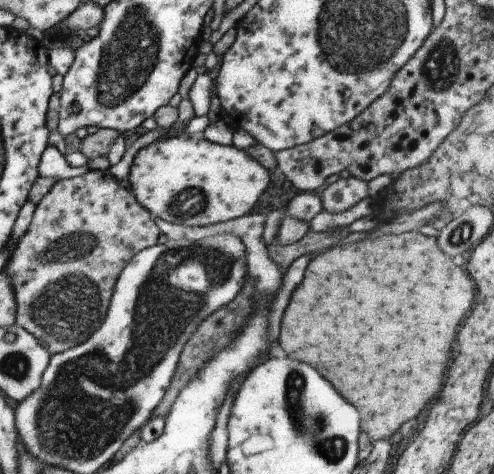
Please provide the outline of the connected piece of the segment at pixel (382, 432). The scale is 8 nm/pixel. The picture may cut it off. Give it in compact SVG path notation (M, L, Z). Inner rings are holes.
M399 234L399 236L381 236L381 238L375 238L375 240L363 240L363 242L351 242L351 244L342 244L341 246L333 246L329 249L323 250L323 252L315 255L313 260L309 262L309 266L305 268L303 272L303 278L299 282L297 288L293 288L291 296L289 296L289 304L287 304L287 310L285 310L285 316L281 318L281 332L279 332L279 344L281 348L285 350L287 356L291 356L293 360L299 360L299 362L305 362L309 364L311 368L315 368L349 404L355 404L355 410L359 410L359 424L361 424L361 430L369 436L369 440L381 440L381 438L389 438L401 422L413 418L419 414L421 406L425 404L425 400L431 396L431 394L437 394L439 388L441 388L441 378L443 378L443 372L445 372L445 362L449 358L449 346L457 334L457 328L459 324L463 322L463 318L467 316L467 312L471 310L471 302L473 302L473 284L471 280L467 278L467 274L457 268L435 244L433 238L427 238L427 236L421 236L421 234ZM399 388L403 390L405 388L405 398L403 398L403 404L399 406Z

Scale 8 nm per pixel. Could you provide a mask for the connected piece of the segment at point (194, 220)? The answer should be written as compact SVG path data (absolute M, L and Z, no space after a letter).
M179 135L141 148L133 158L127 180L130 194L152 218L199 228L247 214L267 186L265 170L247 152L204 139L183 140Z

